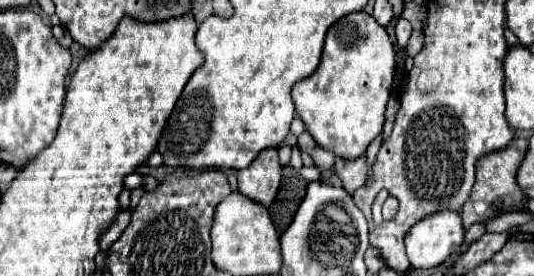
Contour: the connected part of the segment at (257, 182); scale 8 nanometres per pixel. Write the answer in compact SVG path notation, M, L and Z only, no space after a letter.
M264 149L250 167L238 171L238 191L264 207L270 207L282 181L278 149Z

